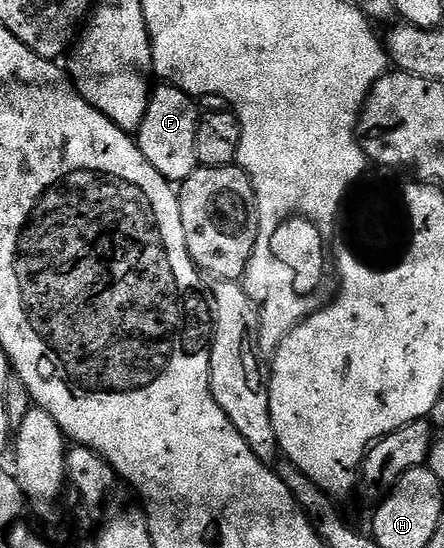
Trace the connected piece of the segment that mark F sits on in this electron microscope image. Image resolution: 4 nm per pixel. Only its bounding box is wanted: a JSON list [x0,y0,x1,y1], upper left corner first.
[136,82,200,180]

